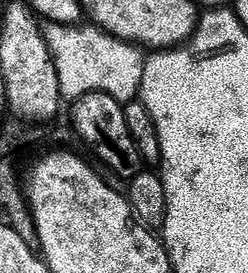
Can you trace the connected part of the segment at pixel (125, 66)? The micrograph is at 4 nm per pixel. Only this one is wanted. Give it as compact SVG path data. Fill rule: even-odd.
M48 23L43 26L44 38L56 63L61 98L65 102L75 103L91 93L105 93L121 103L137 100L144 74L145 54L137 46L119 41L99 27L83 29L82 26L80 23Z

